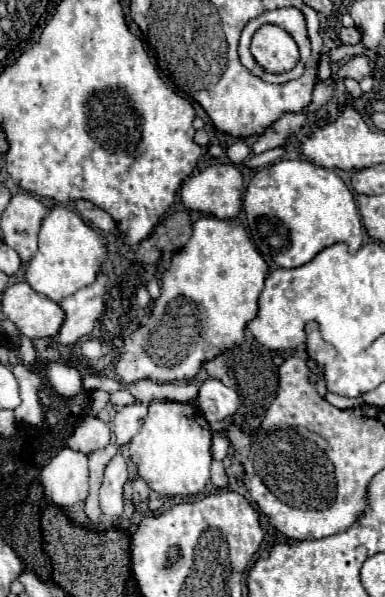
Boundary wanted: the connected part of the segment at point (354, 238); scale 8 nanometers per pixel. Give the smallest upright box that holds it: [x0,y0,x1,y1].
[244,160,364,268]

